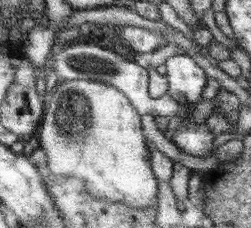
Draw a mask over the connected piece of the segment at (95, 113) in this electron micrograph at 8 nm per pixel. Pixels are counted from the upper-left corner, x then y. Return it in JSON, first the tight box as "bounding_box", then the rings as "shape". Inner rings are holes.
{"bounding_box":[36,79,159,208],"shape":[[[91,79],[58,82],[47,96],[42,122],[36,130],[37,146],[45,150],[52,174],[59,178],[76,178],[84,182],[92,198],[124,202],[135,208],[154,206],[159,200],[158,180],[150,168],[150,152],[140,126],[140,113],[122,91],[110,84]]]}

